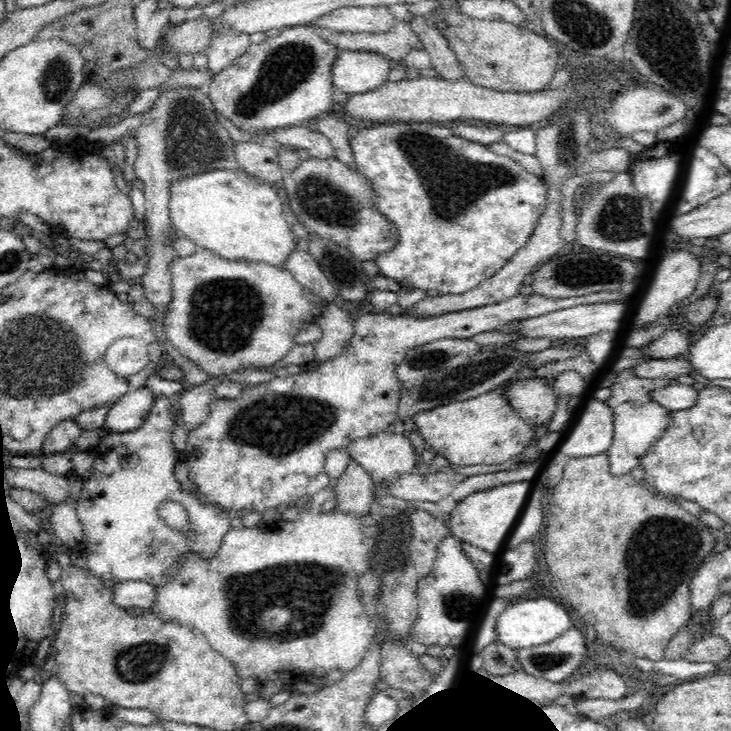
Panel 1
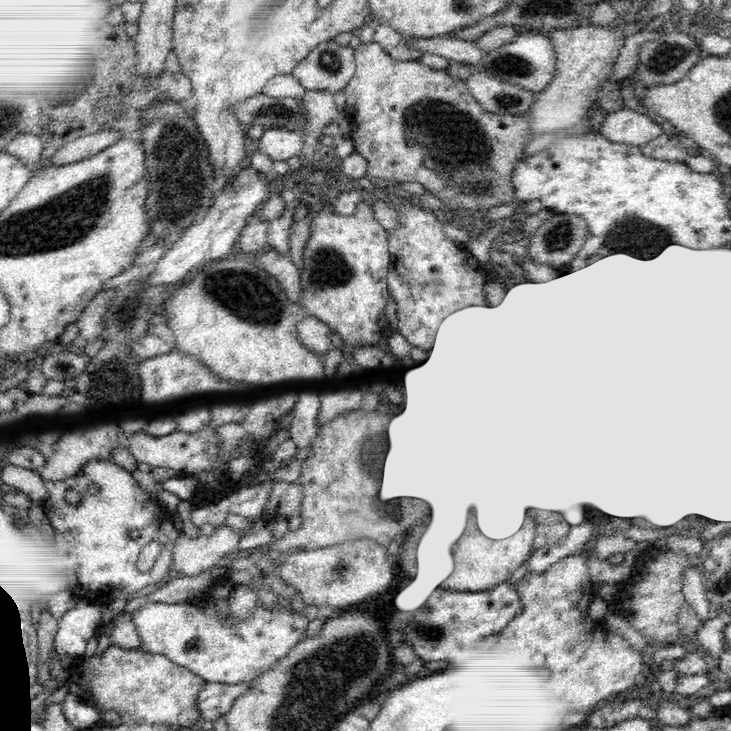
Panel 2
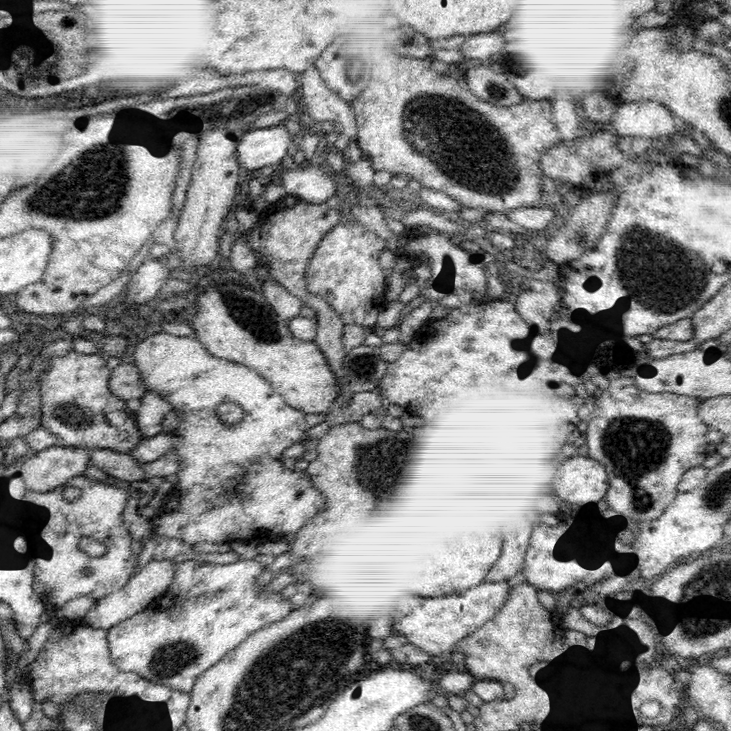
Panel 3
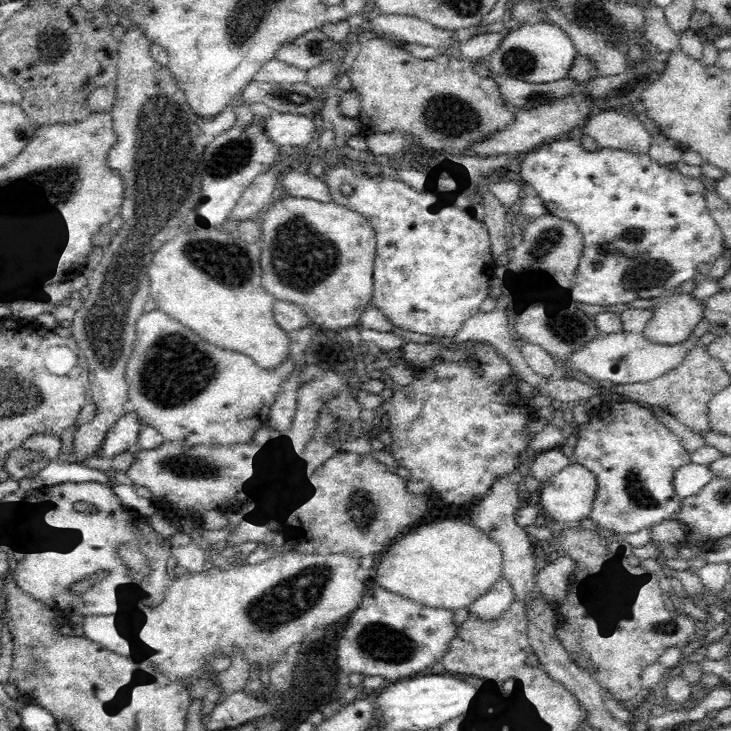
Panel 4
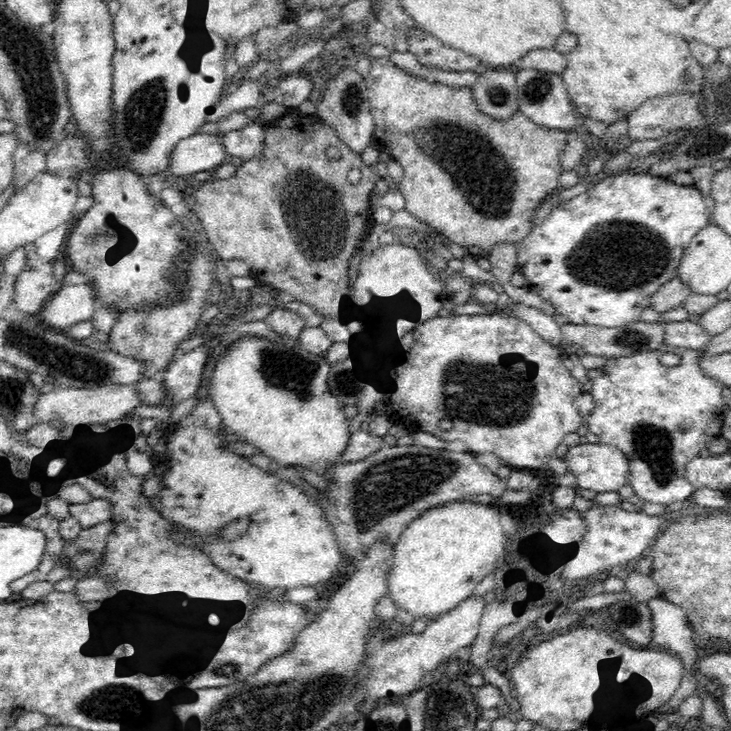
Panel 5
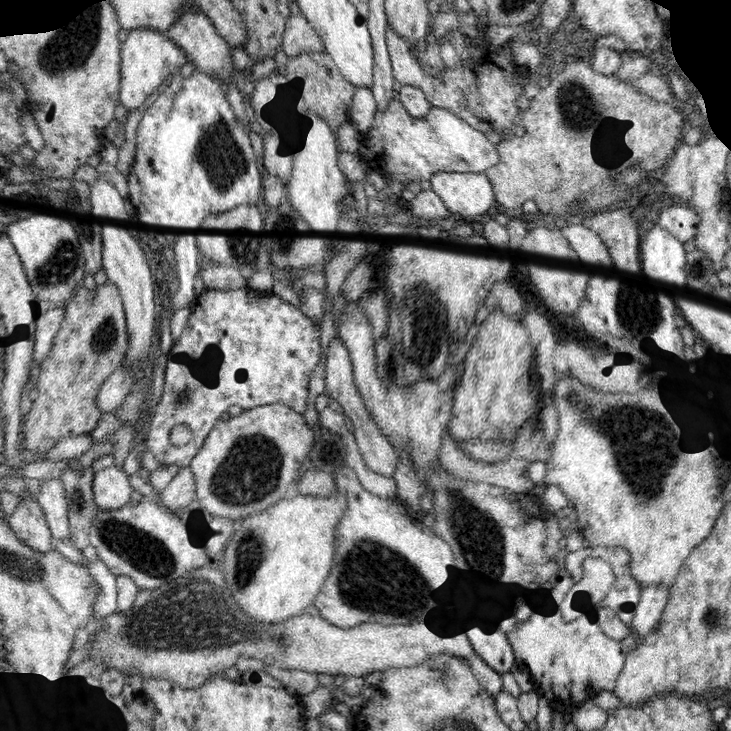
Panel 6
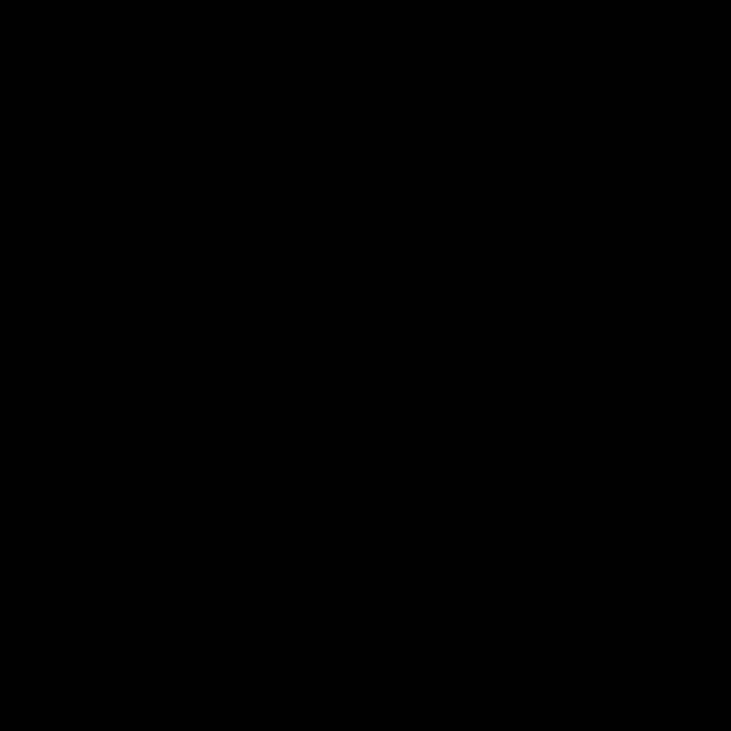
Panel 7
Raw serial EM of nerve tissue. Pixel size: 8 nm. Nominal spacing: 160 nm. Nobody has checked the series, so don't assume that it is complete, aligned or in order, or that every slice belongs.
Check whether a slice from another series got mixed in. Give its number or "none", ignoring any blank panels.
none

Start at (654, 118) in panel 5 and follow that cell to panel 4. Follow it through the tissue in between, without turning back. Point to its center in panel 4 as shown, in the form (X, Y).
(612, 131)

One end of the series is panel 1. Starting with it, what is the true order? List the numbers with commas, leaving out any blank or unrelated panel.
1, 6, 4, 2, 3, 5

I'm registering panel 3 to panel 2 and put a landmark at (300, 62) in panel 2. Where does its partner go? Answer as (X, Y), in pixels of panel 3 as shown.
(315, 52)

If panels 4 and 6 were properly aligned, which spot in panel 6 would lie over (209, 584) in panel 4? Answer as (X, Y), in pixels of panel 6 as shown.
(607, 507)

